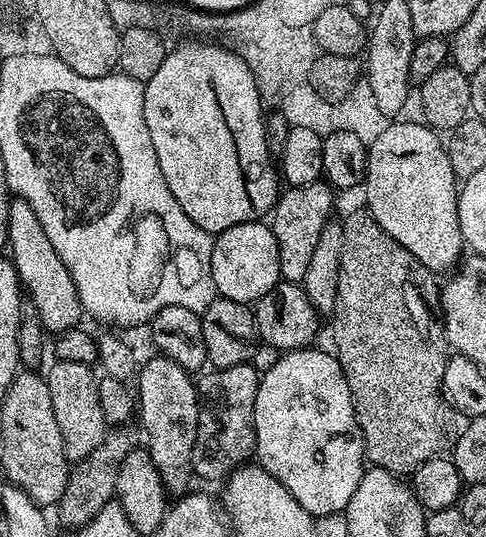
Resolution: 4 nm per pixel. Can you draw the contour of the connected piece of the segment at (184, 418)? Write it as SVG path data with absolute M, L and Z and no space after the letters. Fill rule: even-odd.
M155 356L136 377L136 410L142 414L146 434L150 437L148 449L162 477L167 495L181 496L191 489L192 444L198 431L198 388L191 371L180 368L172 359Z

